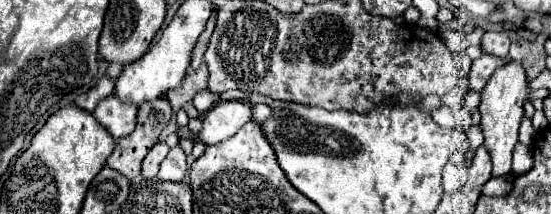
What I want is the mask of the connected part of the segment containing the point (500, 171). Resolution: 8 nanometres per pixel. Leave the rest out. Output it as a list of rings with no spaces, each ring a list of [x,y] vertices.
[[[509,60],[501,68],[495,70],[491,80],[481,92],[481,128],[485,134],[485,148],[493,158],[493,176],[509,176],[511,174],[511,152],[517,144],[517,130],[523,118],[523,102],[527,98],[527,74],[521,62]]]

